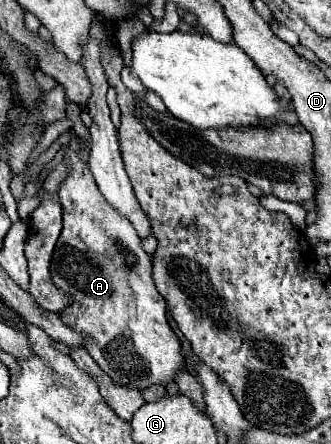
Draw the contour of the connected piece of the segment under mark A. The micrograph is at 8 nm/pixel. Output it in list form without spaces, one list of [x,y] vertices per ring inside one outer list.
[[[77,135],[71,137],[71,143],[61,147],[61,151],[65,153],[63,163],[71,165],[71,171],[59,183],[59,203],[63,205],[63,231],[55,245],[51,277],[75,301],[65,313],[61,313],[61,319],[71,329],[77,329],[77,333],[85,333],[87,337],[91,337],[85,349],[117,385],[135,389],[145,389],[155,383],[163,385],[167,381],[173,381],[175,371],[183,369],[185,365],[181,355],[181,343],[167,323],[165,299],[155,289],[151,277],[151,257],[143,251],[141,239],[137,237],[133,225],[129,225],[129,221],[117,209],[113,209],[113,205],[109,205],[97,189],[89,163],[79,155],[81,149],[83,143]]]

